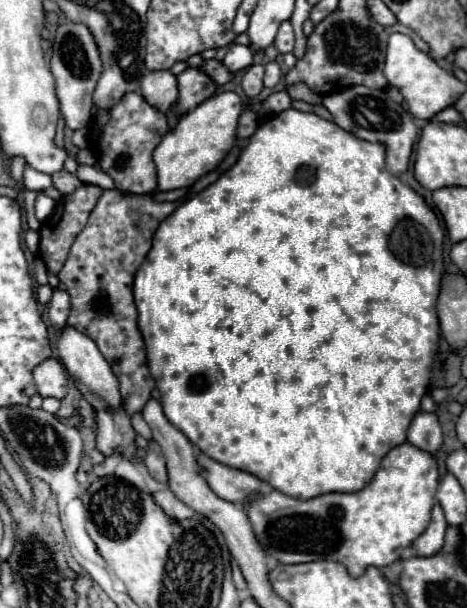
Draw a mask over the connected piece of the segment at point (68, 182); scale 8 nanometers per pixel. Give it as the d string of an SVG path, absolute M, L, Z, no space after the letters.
M66 170L56 172L56 174L52 176L52 180L54 180L54 188L56 188L62 196L72 194L78 186L82 186L82 182L76 178L76 174L70 174L70 172L66 172Z

